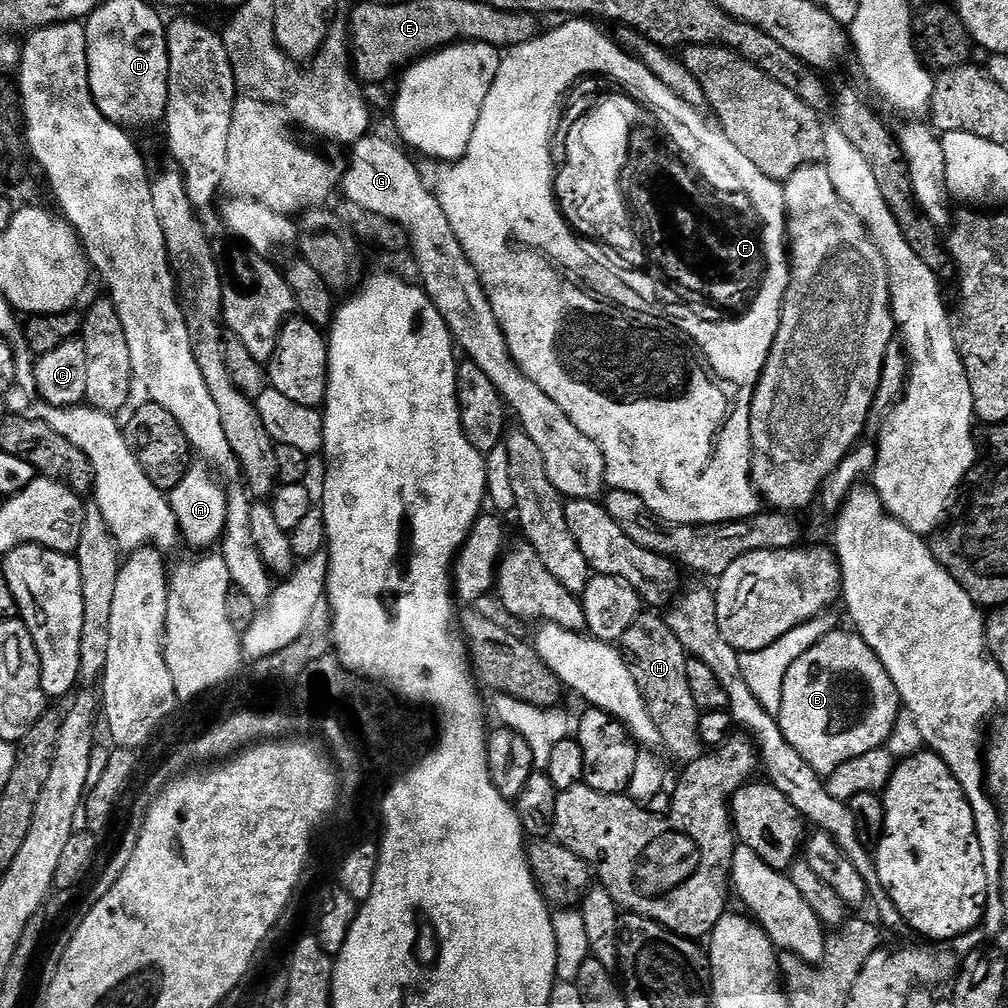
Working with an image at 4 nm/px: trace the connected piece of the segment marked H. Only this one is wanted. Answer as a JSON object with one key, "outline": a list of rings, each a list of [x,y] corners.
{"outline":[[[641,614],[618,644],[630,666],[630,674],[634,674],[634,682],[638,682],[638,690],[642,690],[650,718],[654,718],[654,726],[658,726],[663,747],[668,747],[669,754],[687,766],[701,759],[706,752],[704,743],[700,741],[702,713],[694,702],[694,694],[690,694],[690,682],[686,678],[690,657],[682,642],[674,638],[674,630],[670,630],[667,619],[660,614],[652,615],[656,616]]]}

